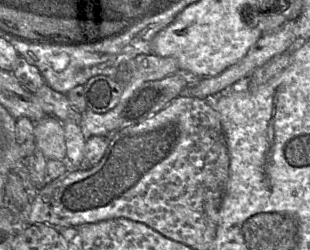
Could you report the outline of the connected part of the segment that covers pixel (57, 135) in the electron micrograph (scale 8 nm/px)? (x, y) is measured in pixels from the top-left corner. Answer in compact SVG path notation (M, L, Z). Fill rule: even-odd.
M47 116L35 122L36 146L47 160L64 160L67 153L65 131L61 121Z

